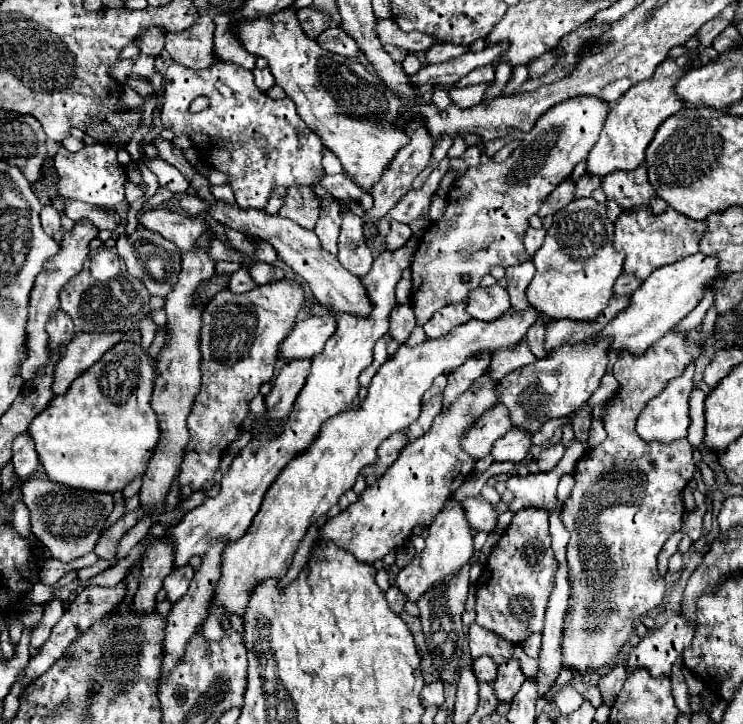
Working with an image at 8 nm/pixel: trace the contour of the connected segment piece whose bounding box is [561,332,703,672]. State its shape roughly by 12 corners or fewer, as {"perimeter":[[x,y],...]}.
{"perimeter":[[669,332],[613,364],[607,438],[561,512],[563,664],[613,664],[663,600],[687,438],[647,444],[645,404],[701,352]]}

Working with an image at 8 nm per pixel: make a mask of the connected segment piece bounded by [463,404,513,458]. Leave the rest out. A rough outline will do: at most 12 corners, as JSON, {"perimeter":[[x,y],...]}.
{"perimeter":[[497,404],[465,434],[463,450],[475,458],[491,452],[511,428],[507,408]]}

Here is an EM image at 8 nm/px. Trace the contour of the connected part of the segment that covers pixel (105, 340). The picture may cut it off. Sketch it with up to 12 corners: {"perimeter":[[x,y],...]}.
{"perimeter":[[81,332],[55,368],[53,392],[125,340],[123,332]]}

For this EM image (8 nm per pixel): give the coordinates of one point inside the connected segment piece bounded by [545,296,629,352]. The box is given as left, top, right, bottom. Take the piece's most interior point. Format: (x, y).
(559, 332)

